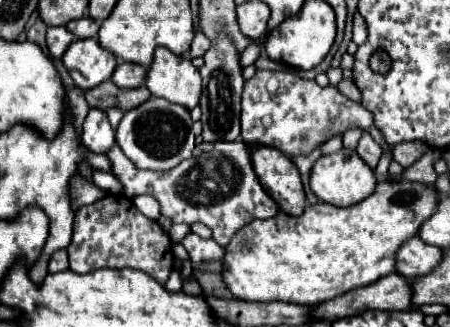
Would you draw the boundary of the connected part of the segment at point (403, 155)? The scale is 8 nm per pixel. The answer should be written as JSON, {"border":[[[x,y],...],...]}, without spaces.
{"border":[[[403,142],[393,146],[393,160],[399,162],[403,168],[409,168],[415,160],[419,160],[427,150],[425,142]]]}

